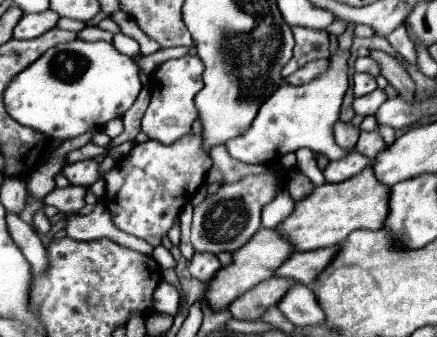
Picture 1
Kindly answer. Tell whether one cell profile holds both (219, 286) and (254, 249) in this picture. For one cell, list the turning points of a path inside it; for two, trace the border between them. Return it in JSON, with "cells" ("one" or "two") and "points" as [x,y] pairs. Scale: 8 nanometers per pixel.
{"cells":"one","points":[[238,268]]}

